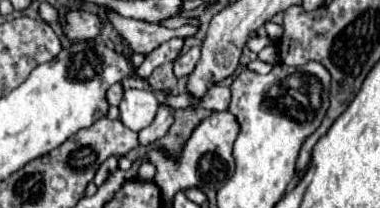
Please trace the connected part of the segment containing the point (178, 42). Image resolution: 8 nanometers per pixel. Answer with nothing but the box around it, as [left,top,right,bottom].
[136,37,184,79]

